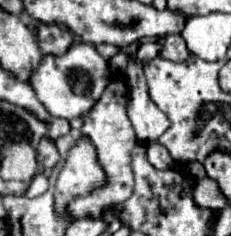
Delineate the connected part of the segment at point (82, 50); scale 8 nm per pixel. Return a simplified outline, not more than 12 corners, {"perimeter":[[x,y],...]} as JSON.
{"perimeter":[[90,43],[44,55],[28,81],[52,117],[86,115],[108,85]]}

